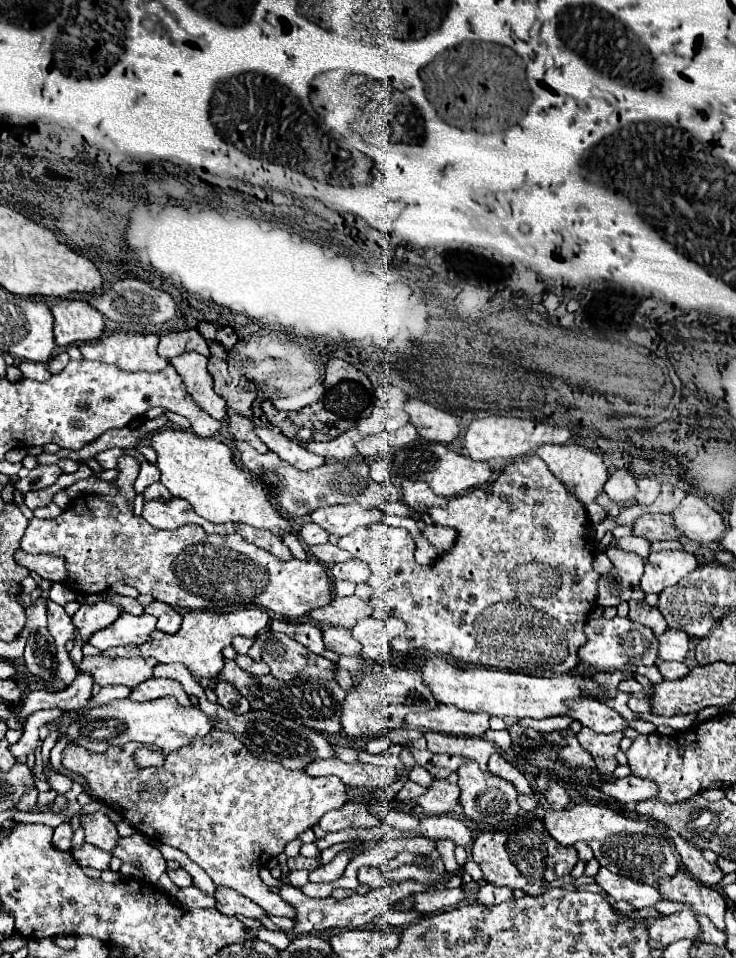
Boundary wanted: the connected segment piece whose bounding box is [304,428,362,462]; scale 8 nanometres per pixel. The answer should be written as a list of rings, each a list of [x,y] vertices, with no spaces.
[[[350,428],[338,438],[328,442],[306,442],[304,448],[318,456],[324,456],[328,462],[334,462],[334,460],[342,462],[342,460],[352,460],[354,456],[358,456],[358,452],[354,452],[354,444],[358,440],[362,440],[360,432],[356,428]]]

